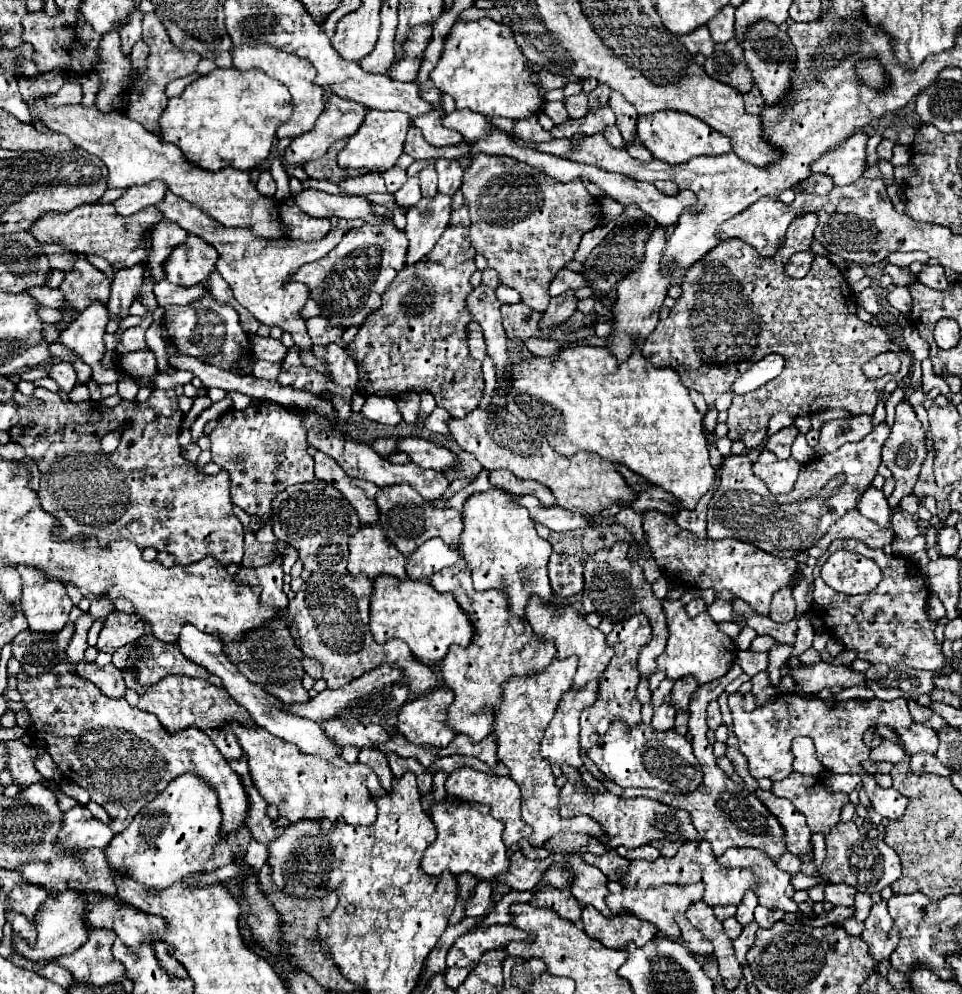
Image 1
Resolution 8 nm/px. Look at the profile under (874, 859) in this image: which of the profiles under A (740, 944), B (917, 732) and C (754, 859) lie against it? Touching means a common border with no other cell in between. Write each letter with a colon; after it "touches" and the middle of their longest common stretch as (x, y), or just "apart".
A: apart
B: apart
C: touches (792, 884)

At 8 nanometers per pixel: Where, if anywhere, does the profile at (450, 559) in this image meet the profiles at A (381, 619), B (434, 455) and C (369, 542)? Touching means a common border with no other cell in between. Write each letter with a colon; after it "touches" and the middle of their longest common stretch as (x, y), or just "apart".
A: touches (417, 580)
B: apart
C: touches (405, 568)

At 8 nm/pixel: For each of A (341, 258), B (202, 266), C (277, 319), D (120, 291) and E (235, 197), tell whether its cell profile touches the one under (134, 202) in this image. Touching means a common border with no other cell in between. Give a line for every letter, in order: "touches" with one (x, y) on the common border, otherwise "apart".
A: apart
B: apart
C: touches (161, 199)
D: apart
E: touches (149, 183)

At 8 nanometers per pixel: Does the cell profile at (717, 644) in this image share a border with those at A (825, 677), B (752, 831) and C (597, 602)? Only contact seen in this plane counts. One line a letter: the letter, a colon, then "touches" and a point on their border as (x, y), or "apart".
A: apart
B: touches (719, 677)
C: touches (667, 635)

